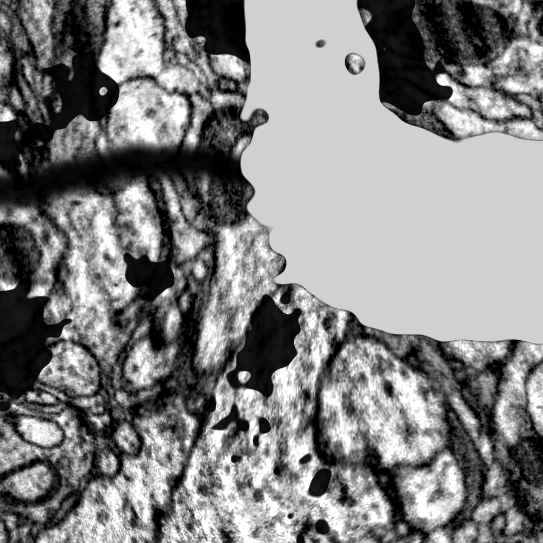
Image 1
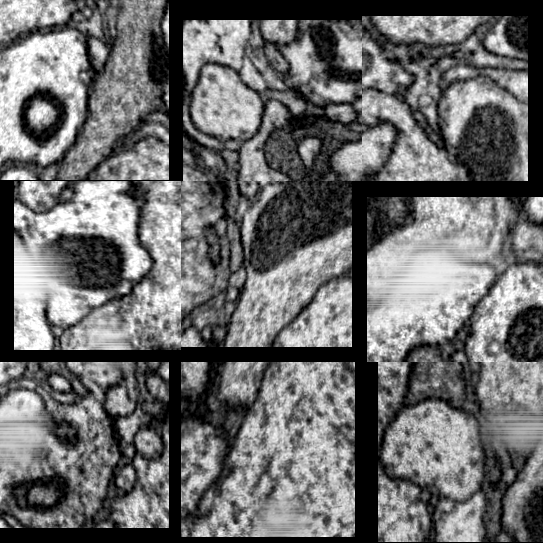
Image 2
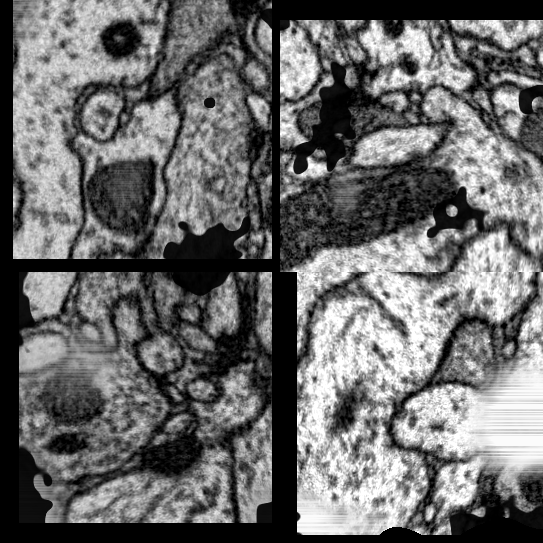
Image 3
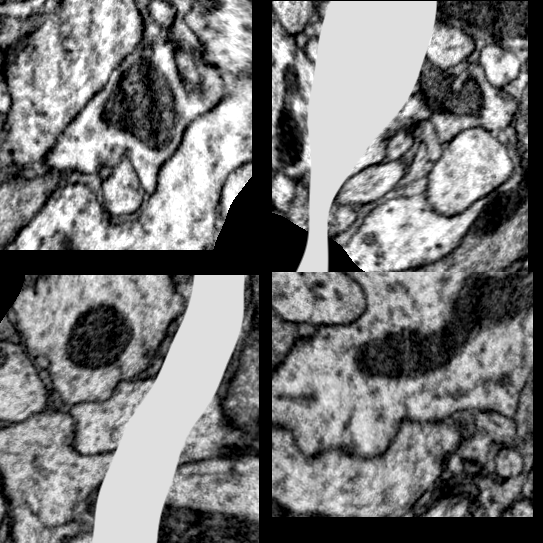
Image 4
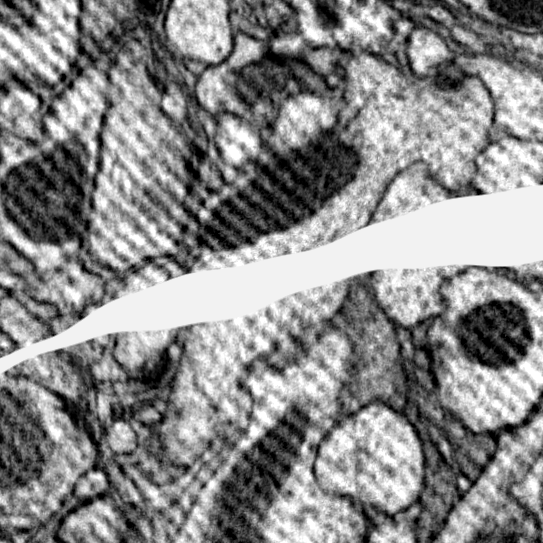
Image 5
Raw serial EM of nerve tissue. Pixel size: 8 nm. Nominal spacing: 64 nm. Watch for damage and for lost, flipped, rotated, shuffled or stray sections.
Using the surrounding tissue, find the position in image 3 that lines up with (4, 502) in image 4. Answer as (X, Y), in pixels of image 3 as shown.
(509, 126)

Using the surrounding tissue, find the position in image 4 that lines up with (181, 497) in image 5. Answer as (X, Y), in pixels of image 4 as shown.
(482, 391)

